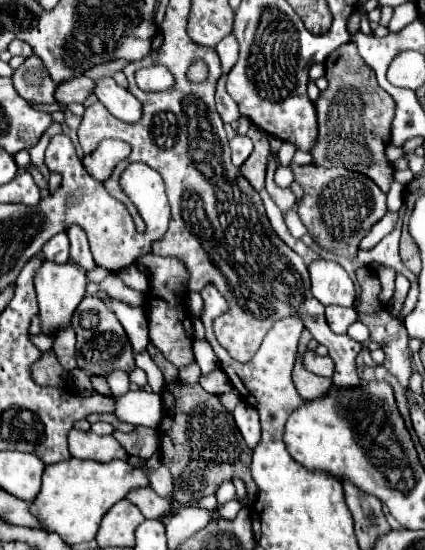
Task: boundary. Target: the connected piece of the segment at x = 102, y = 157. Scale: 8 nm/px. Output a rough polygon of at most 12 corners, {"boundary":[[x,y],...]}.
{"boundary":[[104,139],[84,166],[98,182],[128,158],[128,142]]}

